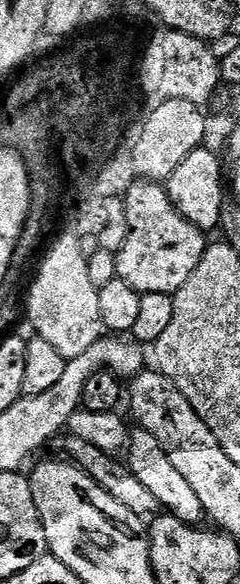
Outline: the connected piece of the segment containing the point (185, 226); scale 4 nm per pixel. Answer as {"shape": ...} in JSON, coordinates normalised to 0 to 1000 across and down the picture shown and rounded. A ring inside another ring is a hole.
{"shape":[[[688,330],[625,339],[608,373],[546,378],[533,411],[488,437],[488,476],[517,479],[567,502],[721,505],[817,466],[817,452],[850,438],[863,402],[825,394],[717,351]]]}

